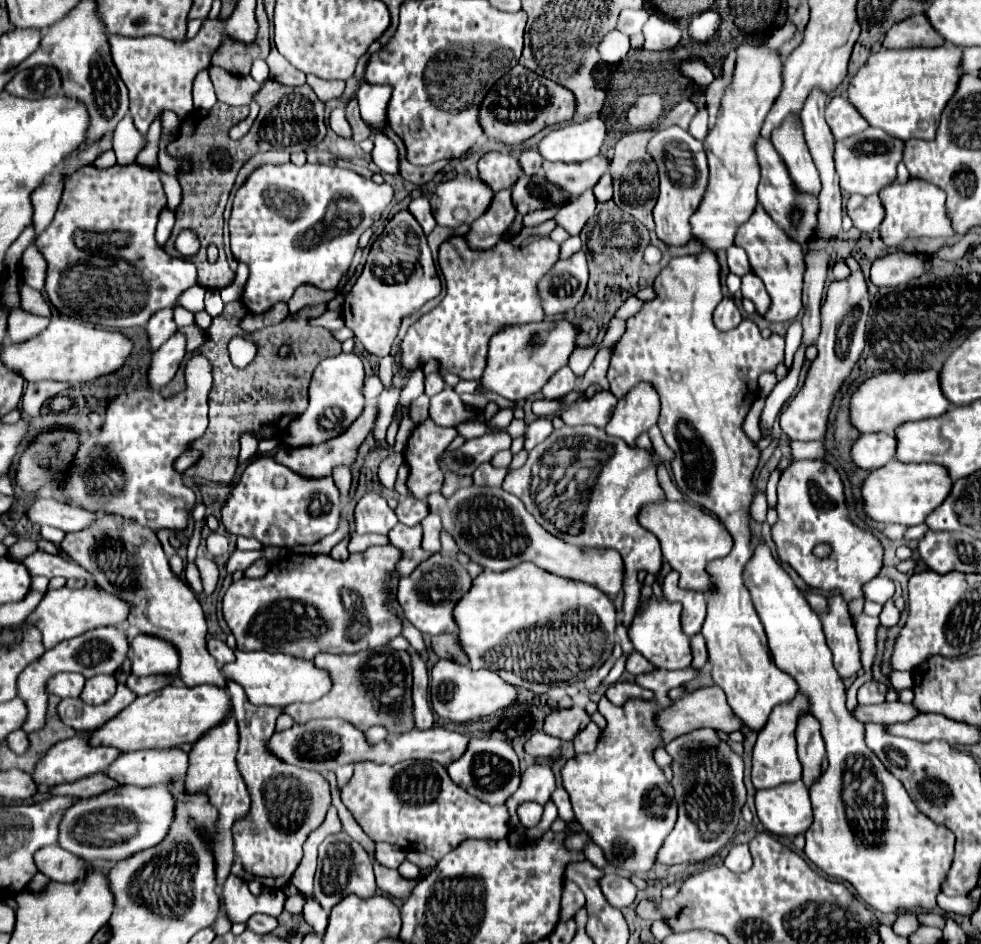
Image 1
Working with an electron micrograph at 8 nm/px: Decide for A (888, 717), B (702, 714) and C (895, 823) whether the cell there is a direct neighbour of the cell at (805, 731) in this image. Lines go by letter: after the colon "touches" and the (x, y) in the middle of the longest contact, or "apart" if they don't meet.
A: apart
B: apart
C: touches (820, 732)

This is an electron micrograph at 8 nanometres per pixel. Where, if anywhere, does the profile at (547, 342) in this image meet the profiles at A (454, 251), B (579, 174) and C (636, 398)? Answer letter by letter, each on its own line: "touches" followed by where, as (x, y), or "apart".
A: touches (503, 330)
B: apart
C: apart

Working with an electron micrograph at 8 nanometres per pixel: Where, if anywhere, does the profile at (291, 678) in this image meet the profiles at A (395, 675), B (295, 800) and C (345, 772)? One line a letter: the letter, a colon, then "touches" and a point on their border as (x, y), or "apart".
A: touches (322, 695)
B: touches (247, 696)
C: apart

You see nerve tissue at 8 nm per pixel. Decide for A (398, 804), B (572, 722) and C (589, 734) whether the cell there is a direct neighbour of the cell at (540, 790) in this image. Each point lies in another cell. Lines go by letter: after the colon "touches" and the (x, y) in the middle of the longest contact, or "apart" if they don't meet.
A: touches (510, 817)
B: apart
C: apart

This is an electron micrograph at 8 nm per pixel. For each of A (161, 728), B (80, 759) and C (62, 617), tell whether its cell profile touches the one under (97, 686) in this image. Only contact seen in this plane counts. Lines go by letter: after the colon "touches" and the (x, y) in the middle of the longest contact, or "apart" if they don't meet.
A: apart
B: apart
C: apart

